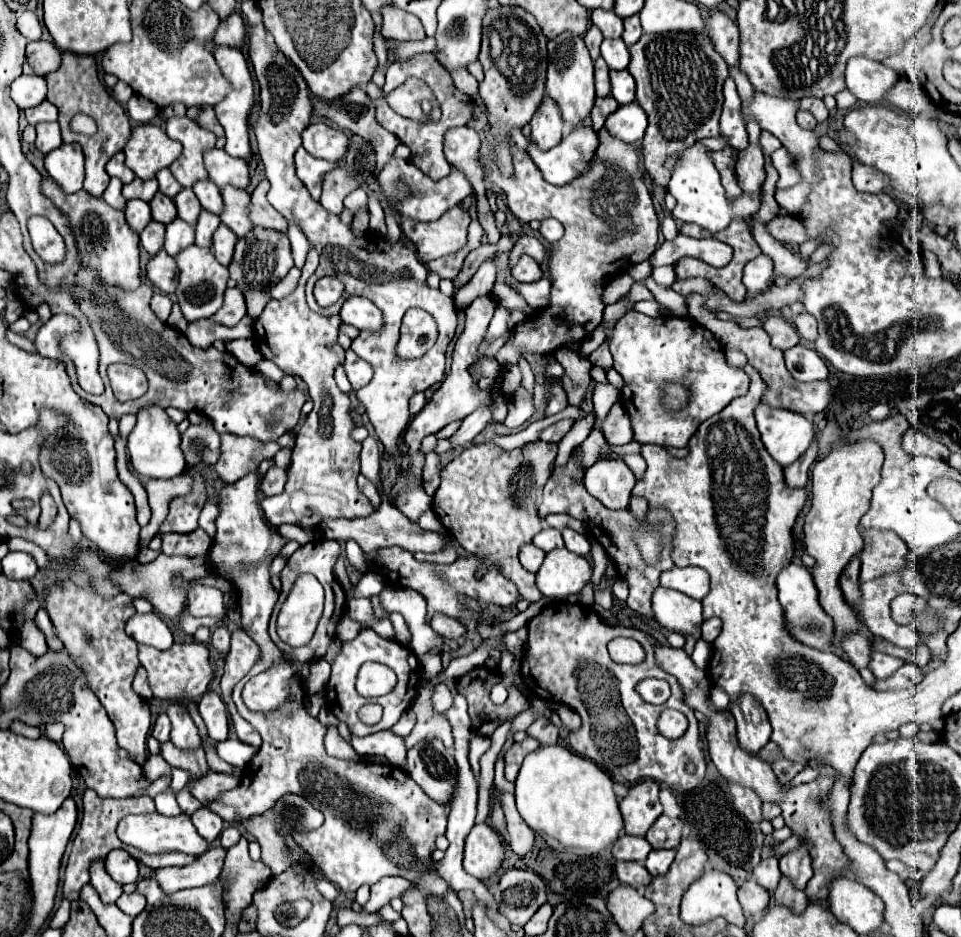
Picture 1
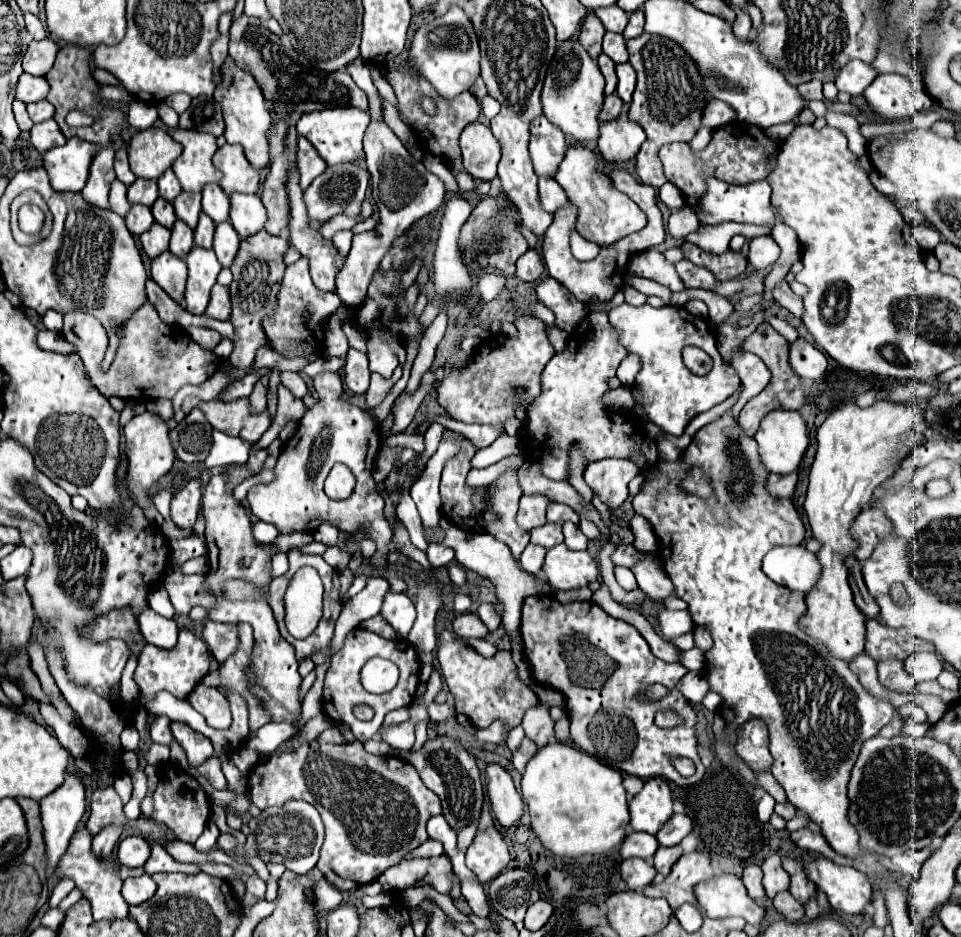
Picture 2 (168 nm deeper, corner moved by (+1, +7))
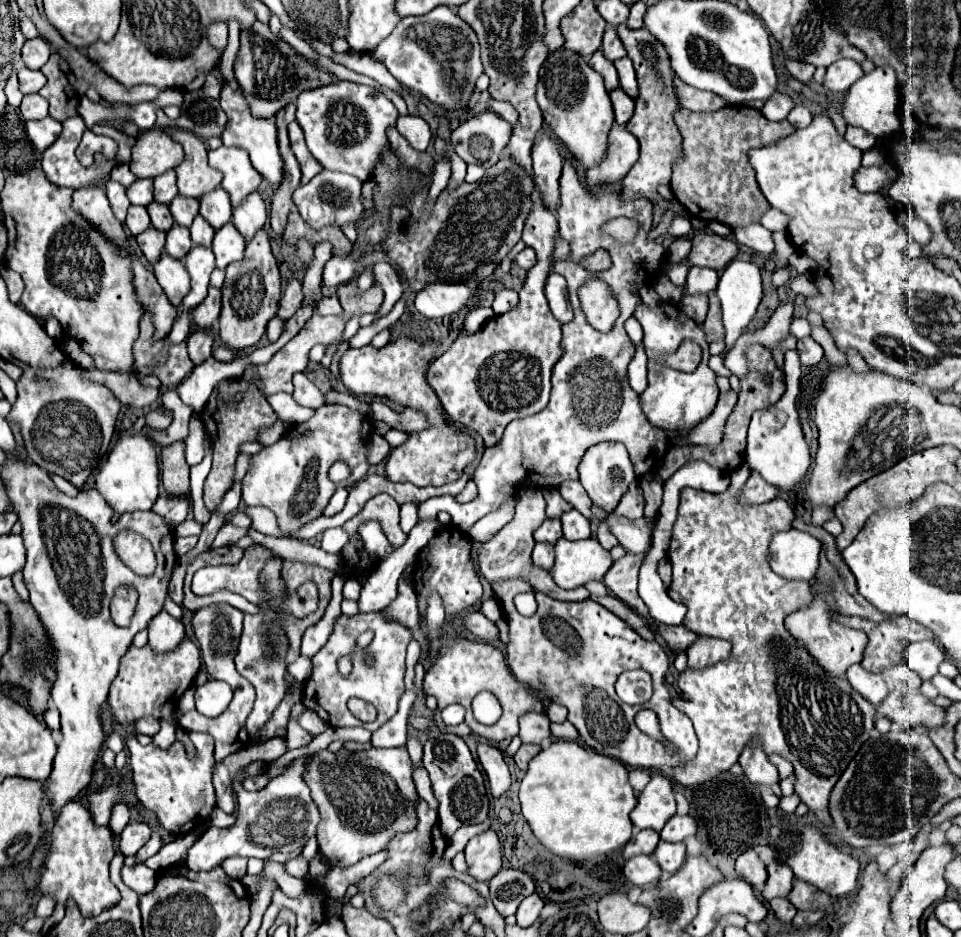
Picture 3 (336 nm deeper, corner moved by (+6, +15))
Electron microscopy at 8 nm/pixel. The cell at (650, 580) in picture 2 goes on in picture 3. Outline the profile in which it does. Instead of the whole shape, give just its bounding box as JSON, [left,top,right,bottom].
[608,514,654,556]

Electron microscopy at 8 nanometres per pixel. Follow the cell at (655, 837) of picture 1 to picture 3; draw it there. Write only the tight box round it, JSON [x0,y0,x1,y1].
[660,816,696,842]

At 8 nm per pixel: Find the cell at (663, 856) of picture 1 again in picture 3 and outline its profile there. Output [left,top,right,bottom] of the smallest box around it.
[654,840,686,874]

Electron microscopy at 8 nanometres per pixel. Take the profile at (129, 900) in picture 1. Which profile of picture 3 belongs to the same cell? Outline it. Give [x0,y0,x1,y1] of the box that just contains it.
[122,864,158,896]

